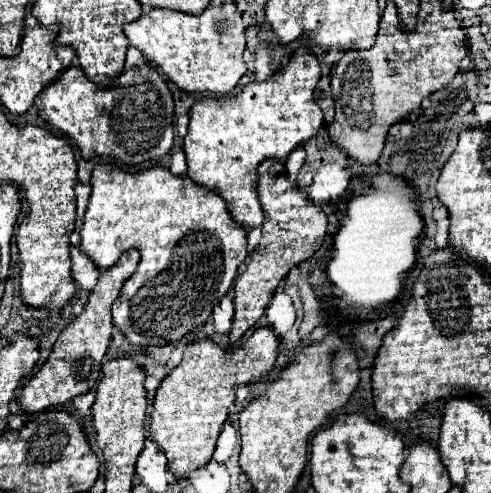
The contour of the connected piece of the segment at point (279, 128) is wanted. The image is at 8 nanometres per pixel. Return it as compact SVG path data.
M296 50L292 60L280 68L272 78L264 82L248 82L244 90L238 96L230 96L220 100L202 100L196 102L190 110L190 124L188 124L188 134L184 138L184 152L186 152L186 162L188 162L188 178L192 182L216 192L224 202L226 208L232 216L232 220L246 228L252 230L256 226L262 226L264 214L256 196L256 170L260 162L268 158L288 158L288 154L310 140L318 128L324 124L322 110L314 102L314 88L320 80L320 64L318 58L310 50Z

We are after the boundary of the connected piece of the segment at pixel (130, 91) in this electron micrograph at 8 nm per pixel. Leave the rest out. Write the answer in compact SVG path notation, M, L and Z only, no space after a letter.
M148 64L124 70L116 78L116 84L108 88L90 82L86 74L80 70L80 66L70 66L68 70L64 70L60 78L56 78L56 82L48 84L48 88L44 88L36 96L36 106L38 106L38 116L50 128L68 136L76 144L84 160L90 160L92 156L112 156L114 160L126 166L142 166L142 164L156 164L172 148L172 138L174 138L172 94L168 90L166 80Z

